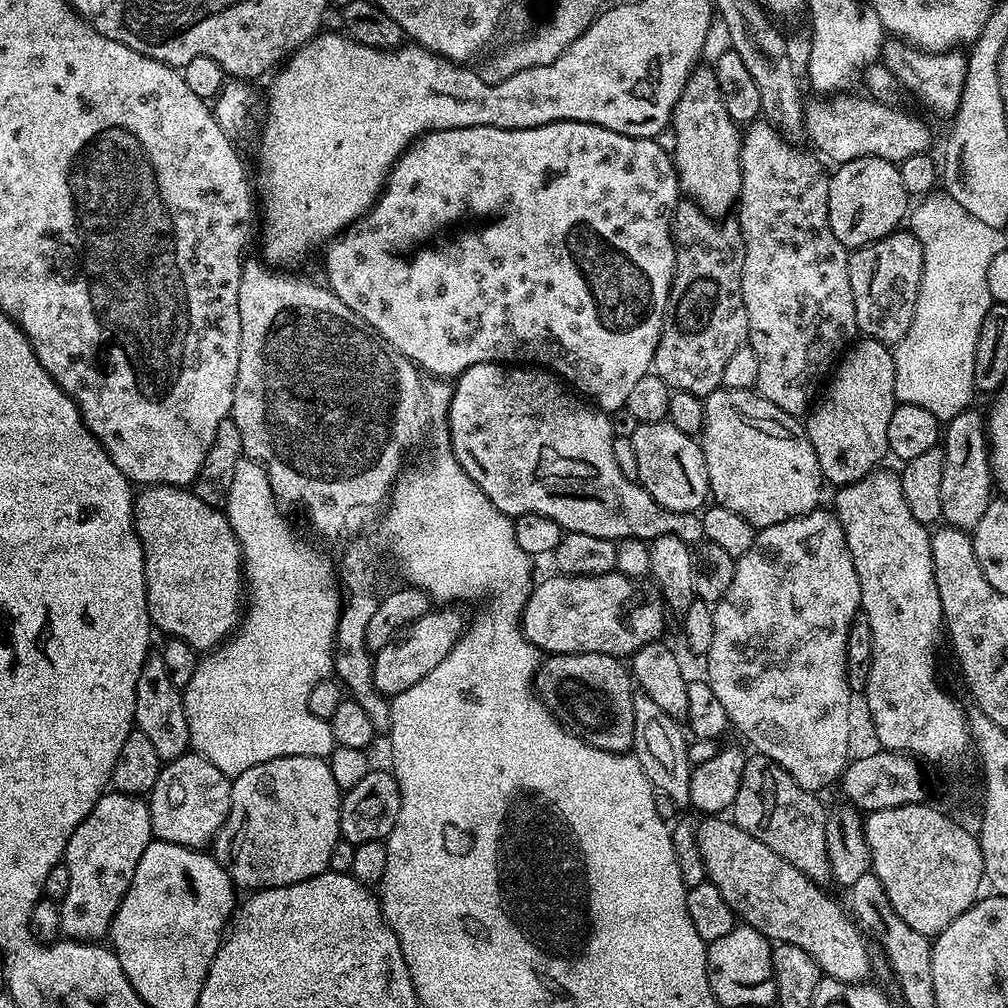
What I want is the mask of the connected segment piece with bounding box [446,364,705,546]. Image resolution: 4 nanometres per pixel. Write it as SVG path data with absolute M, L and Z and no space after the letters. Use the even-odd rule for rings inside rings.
M507 364L470 366L455 377L446 419L450 447L456 461L466 474L470 474L482 494L486 494L486 498L490 498L490 502L494 502L494 506L507 516L546 514L554 518L565 533L590 534L615 542L622 539L651 542L664 533L674 533L690 546L705 541L699 513L669 512L637 481L622 474L614 457L615 436L611 417L573 394L555 375L539 367Z

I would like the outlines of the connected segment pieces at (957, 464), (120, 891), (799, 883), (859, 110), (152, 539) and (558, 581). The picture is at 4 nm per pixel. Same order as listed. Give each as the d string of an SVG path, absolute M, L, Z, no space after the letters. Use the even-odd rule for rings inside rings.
M969 410L947 421L942 432L942 449L945 456L941 490L941 517L943 523L949 528L960 528L964 532L971 533L972 528L978 526L982 514L986 514L986 506L994 499L994 481L990 475L986 459L986 436L982 431L981 413L979 416L975 410Z
M115 790L105 791L92 813L76 827L74 834L70 834L70 842L64 851L62 863L70 870L70 890L66 890L66 898L59 901L60 930L65 937L68 935L72 940L100 942L103 936L105 939L111 933L118 906L130 890L130 882L134 882L134 870L138 870L138 862L153 839L147 803L140 796L128 796Z
M704 818L696 829L696 841L700 851L700 860L704 864L704 875L707 883L718 886L718 894L726 898L733 912L747 927L758 930L776 944L798 946L798 950L806 950L810 958L819 966L821 973L829 980L858 984L869 979L874 968L874 960L868 957L864 946L865 937L861 929L854 923L853 917L844 912L824 893L825 889L802 874L786 858L774 854L766 842L754 838L746 830L742 830L728 818Z
M844 94L837 104L827 104L827 99L812 98L804 110L804 132L812 139L811 147L821 157L829 156L837 165L863 156L877 156L899 165L906 158L928 152L932 144L932 132L914 116L906 112L895 112L887 103L865 98L859 100L856 94Z
M174 484L141 487L134 496L132 515L136 517L136 533L144 551L146 598L153 629L161 628L165 637L181 639L200 654L219 648L242 618L242 597L246 592L240 543L227 515L219 508L206 506L195 491Z
M607 572L601 576L566 576L552 574L549 580L535 585L522 613L525 638L544 654L565 652L593 652L617 658L631 658L642 646L657 643L664 632L666 608L659 599L648 601L637 581L621 572Z

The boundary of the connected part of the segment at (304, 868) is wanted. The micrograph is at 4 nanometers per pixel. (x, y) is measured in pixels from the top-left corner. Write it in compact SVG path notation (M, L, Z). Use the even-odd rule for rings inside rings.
M287 756L286 758L270 758L270 762L262 762L258 766L250 766L250 770L242 770L242 774L238 774L232 780L232 801L230 802L230 814L226 818L226 822L220 827L220 832L216 835L214 841L214 855L225 868L228 869L228 877L232 879L233 885L237 889L243 890L243 888L252 888L248 890L259 890L261 888L277 888L278 886L290 886L291 884L297 884L303 880L309 880L314 878L318 874L329 871L328 863L330 862L330 854L334 850L334 846L342 838L340 835L340 801L342 799L342 789L334 782L334 774L330 774L330 766L327 759L323 756Z

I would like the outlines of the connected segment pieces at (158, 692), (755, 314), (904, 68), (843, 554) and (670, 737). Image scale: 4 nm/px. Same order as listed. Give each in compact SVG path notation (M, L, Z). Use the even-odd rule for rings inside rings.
M150 654L144 660L142 670L138 674L138 686L134 698L135 727L146 738L154 750L158 750L161 761L177 760L190 748L190 726L186 722L184 697L181 689L171 681L170 673L160 654Z
M752 122L747 125L740 146L742 190L738 223L744 239L742 302L748 319L746 343L758 358L755 391L774 402L778 410L800 418L813 407L834 361L857 339L858 329L854 294L850 290L850 252L834 238L828 221L829 173L824 173L821 161L811 151L791 148L787 143L791 144L773 124Z
M892 38L882 49L882 60L897 81L905 89L908 87L934 115L955 117L962 102L962 90L966 86L968 70L968 57L963 51L921 52L918 48Z
M817 510L808 512L804 516L795 516L781 524L775 524L769 528L757 531L754 538L754 546L746 550L736 560L736 569L730 588L725 596L714 604L712 617L714 618L714 642L710 642L710 650L706 657L708 673L706 679L718 697L718 702L726 709L729 725L737 728L761 756L770 758L780 768L784 768L792 775L794 782L802 786L808 792L819 793L820 788L832 784L841 779L842 773L850 763L848 756L848 743L852 740L852 699L854 693L848 685L846 674L846 638L852 625L852 619L861 611L860 607L860 583L858 582L858 570L854 570L854 558L850 554L850 546L846 546L846 534L838 522L838 518L831 512Z
M642 691L636 692L634 698L634 738L632 748L638 763L646 774L646 778L651 782L653 789L661 797L669 796L680 808L688 808L691 805L690 798L690 778L692 768L688 763L689 741L683 727L666 710L661 710L650 698ZM664 795L664 796L663 796Z

